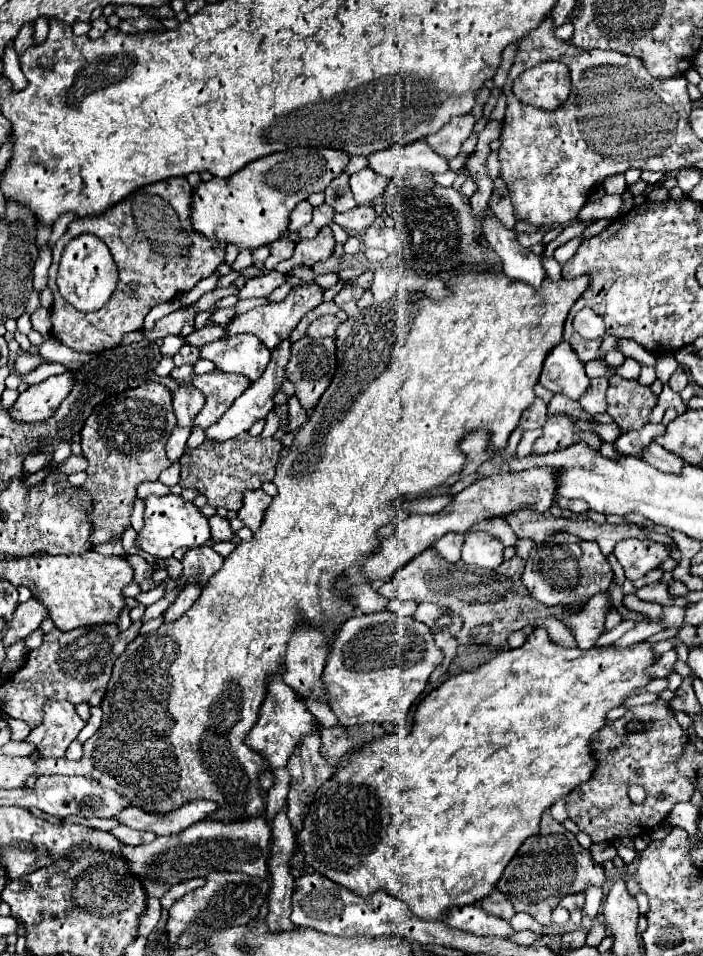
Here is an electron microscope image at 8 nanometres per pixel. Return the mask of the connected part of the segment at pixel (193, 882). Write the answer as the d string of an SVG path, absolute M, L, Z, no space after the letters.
M195 878L172 886L170 890L160 899L162 908L169 909L179 898L187 892L193 891L205 884L204 878Z

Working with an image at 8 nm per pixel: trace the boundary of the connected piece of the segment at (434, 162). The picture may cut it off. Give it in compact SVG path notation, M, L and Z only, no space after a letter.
M417 140L409 146L391 146L369 156L369 168L385 178L405 176L411 168L421 168L425 172L445 172L447 160L431 150L425 140Z

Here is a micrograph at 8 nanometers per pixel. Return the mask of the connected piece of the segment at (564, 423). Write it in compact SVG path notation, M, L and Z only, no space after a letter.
M553 414L547 418L543 426L543 436L535 440L533 454L549 454L557 452L565 446L587 442L593 448L601 446L601 438L593 430L581 430L571 416L565 414Z

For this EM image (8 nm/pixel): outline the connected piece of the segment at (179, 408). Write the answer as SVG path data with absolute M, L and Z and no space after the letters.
M179 384L173 392L173 412L179 426L193 426L195 414L203 408L203 394L191 384Z

